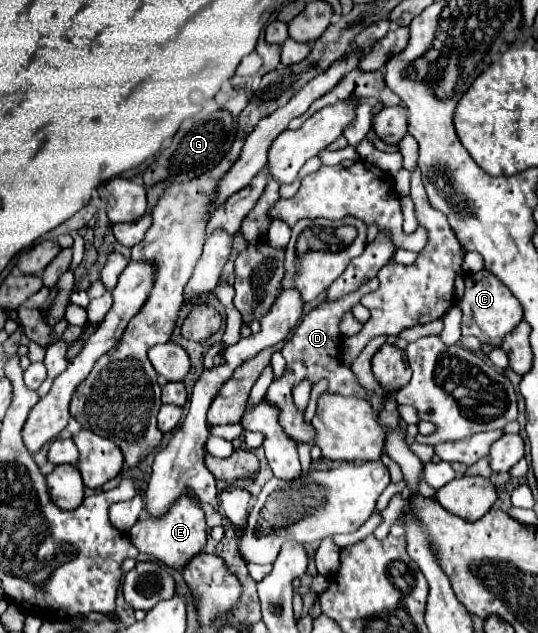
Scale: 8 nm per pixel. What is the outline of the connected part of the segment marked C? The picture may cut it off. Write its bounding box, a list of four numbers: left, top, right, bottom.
[458,269,522,345]

